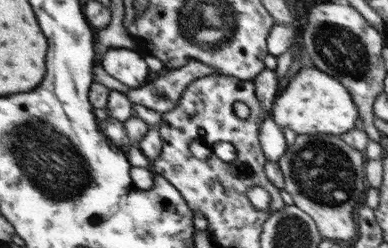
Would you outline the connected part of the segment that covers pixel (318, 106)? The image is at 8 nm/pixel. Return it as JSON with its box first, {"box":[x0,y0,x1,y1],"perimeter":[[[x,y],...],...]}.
{"box":[271,66,360,135],"perimeter":[[[310,66],[300,68],[288,85],[273,101],[271,116],[280,128],[289,127],[296,133],[342,135],[356,128],[360,114],[352,94],[331,74]]]}

